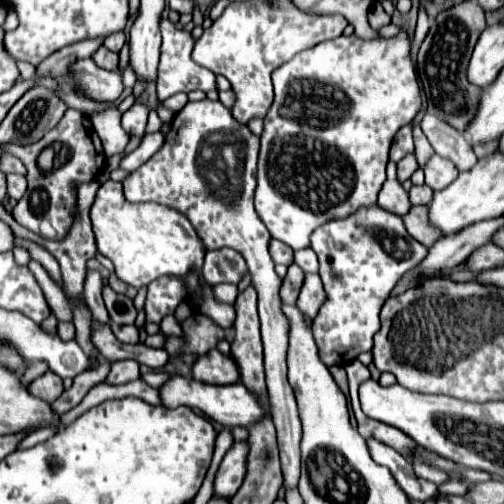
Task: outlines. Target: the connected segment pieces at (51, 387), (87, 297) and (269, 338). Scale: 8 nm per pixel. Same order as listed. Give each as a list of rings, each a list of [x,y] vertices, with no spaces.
[[[46,372],[46,374],[38,376],[36,380],[32,380],[28,390],[42,400],[54,402],[62,394],[64,388],[62,388],[62,378],[58,378],[54,372]]]
[[[88,270],[86,282],[84,282],[84,294],[82,296],[84,296],[84,302],[90,308],[92,316],[98,318],[100,322],[108,324],[110,320],[108,320],[108,312],[106,312],[104,302],[102,302],[102,286],[104,286],[104,282],[102,282],[100,272],[98,270]]]
[[[204,98],[200,102],[188,102],[172,118],[164,146],[146,164],[130,172],[122,186],[126,200],[132,204],[156,202],[180,210],[194,224],[208,250],[234,248],[244,256],[252,274],[252,284],[258,292],[268,398],[278,406],[274,426],[278,432],[284,488],[292,490],[298,488],[300,480],[302,426],[292,388],[286,380],[286,318],[282,318],[278,296],[282,280],[278,278],[274,260],[268,252],[272,236],[254,210],[258,150],[260,140],[248,130],[248,126],[238,126],[220,100],[214,102]]]

